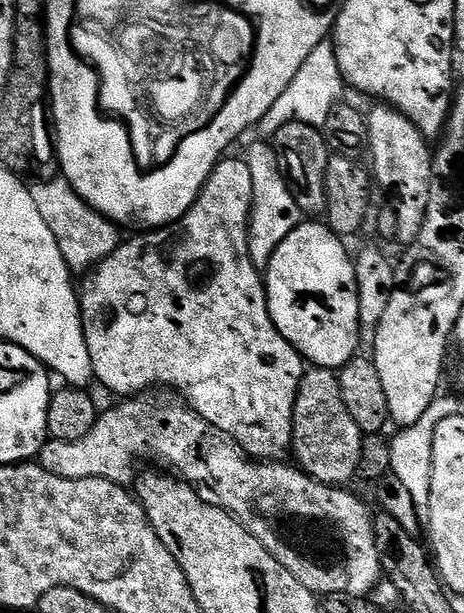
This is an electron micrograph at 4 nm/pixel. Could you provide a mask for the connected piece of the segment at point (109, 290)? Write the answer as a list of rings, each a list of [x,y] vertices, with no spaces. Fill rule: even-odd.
[[[226,156],[211,172],[179,228],[157,228],[122,241],[111,256],[97,263],[79,297],[85,339],[98,383],[114,390],[117,396],[132,396],[158,384],[185,390],[181,392],[189,405],[212,426],[232,434],[250,455],[269,460],[272,454],[290,449],[295,396],[307,363],[271,320],[265,279],[248,252],[251,212],[251,173],[246,159]]]

